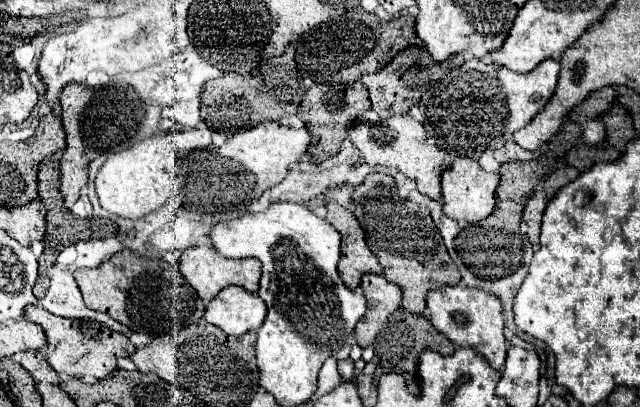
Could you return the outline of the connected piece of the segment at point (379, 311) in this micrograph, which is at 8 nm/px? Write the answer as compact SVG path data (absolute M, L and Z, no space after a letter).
M378 274L362 276L360 286L364 290L364 298L368 300L368 312L362 316L360 324L356 324L354 336L362 348L368 348L388 316L400 308L402 290Z

